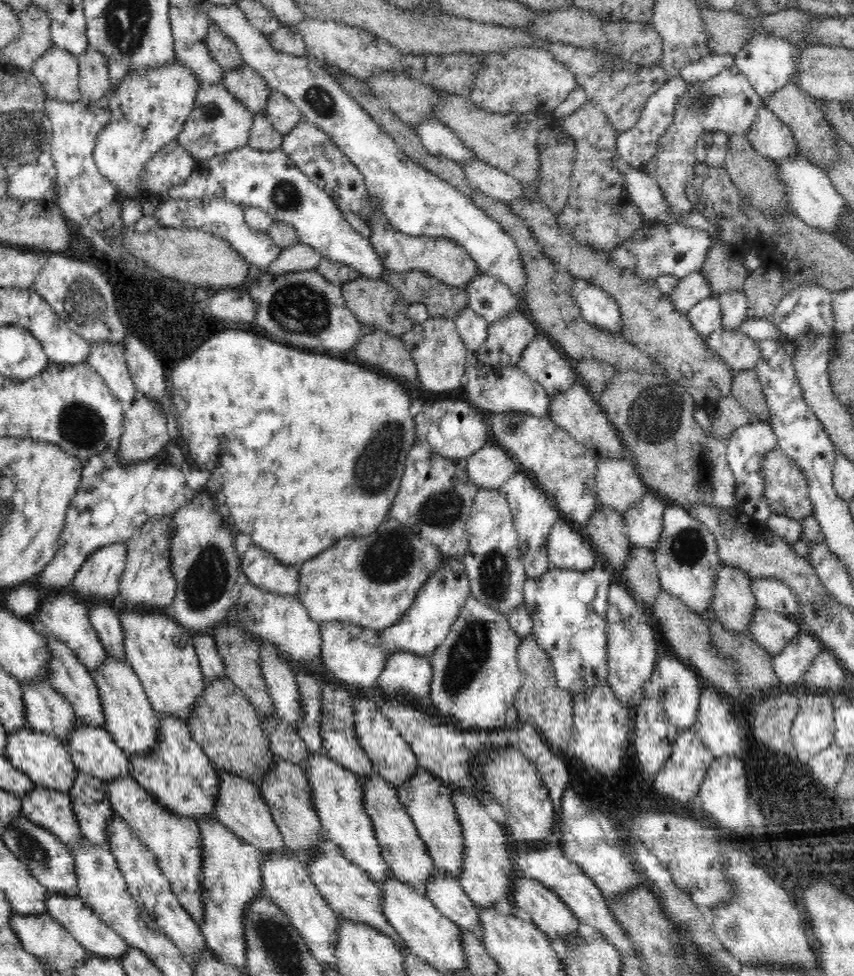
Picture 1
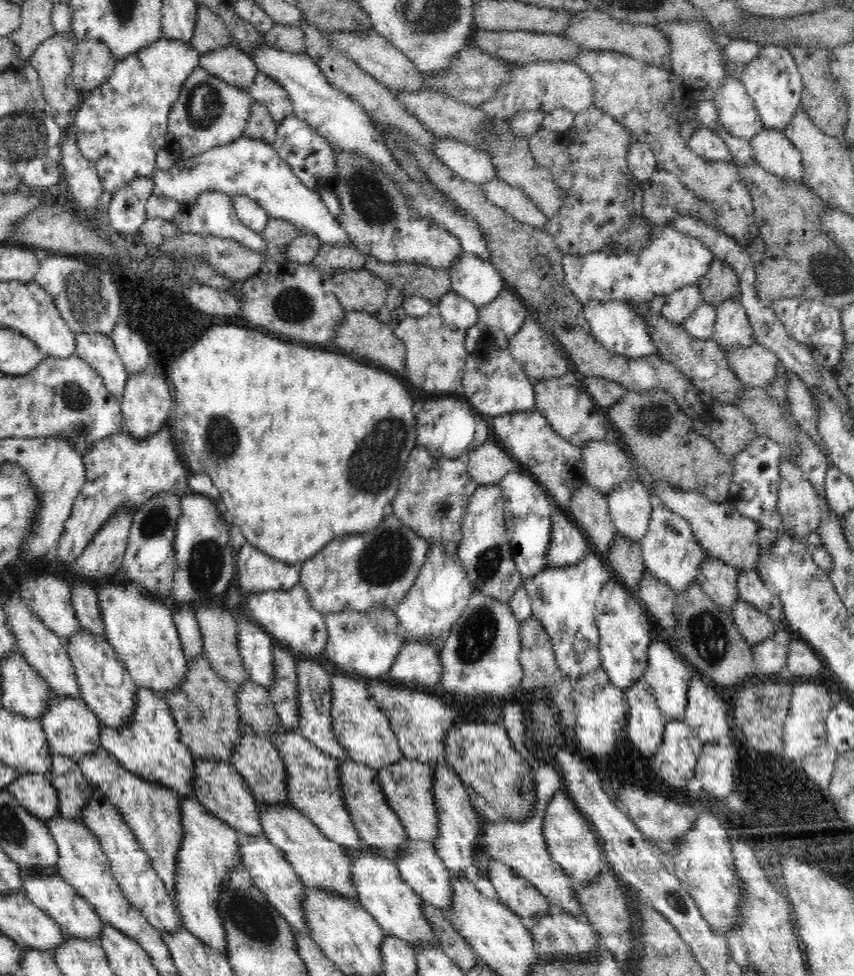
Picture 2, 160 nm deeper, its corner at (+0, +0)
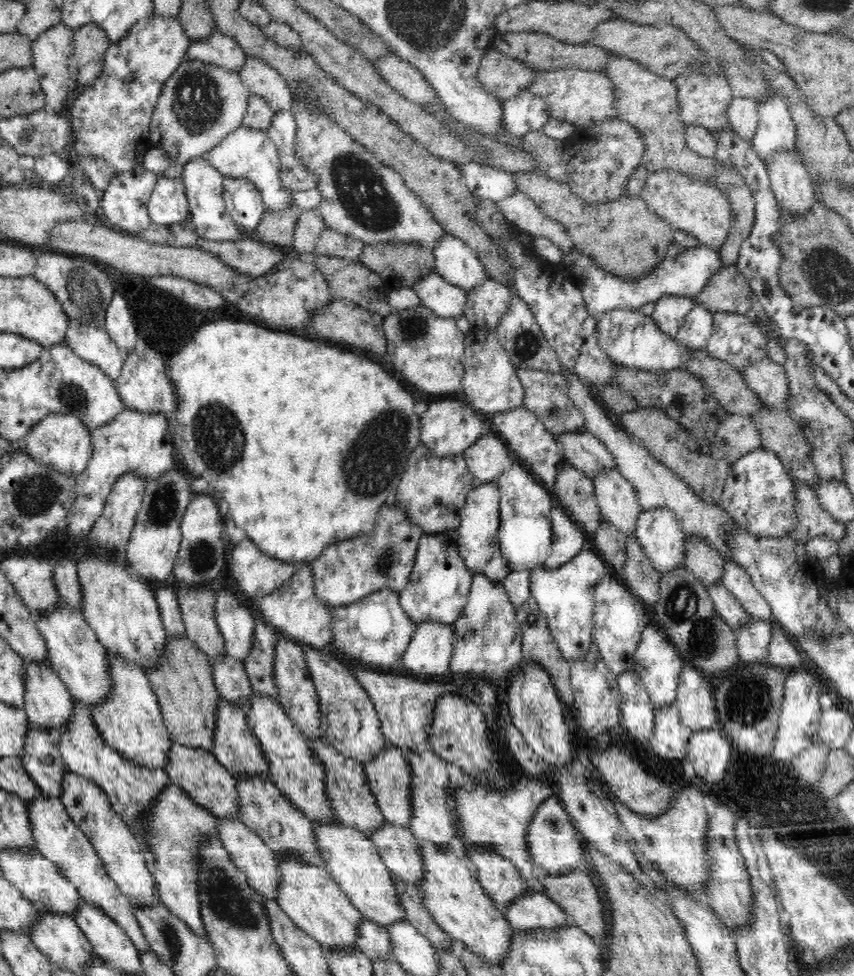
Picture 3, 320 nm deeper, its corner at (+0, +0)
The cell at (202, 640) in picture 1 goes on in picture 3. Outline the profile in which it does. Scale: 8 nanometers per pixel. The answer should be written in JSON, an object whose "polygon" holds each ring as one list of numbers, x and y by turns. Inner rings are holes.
{"polygon":[[173,583,160,586,154,591,159,606,159,611,162,615,162,620,164,621,164,626,166,627,168,636,185,636,186,627,184,626,182,620,183,616]]}

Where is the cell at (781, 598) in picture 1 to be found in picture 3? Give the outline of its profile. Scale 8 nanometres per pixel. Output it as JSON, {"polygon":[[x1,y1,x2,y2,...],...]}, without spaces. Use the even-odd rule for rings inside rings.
{"polygon":[[726,558,726,566,724,566,721,574,721,584,740,602,752,619,774,622,771,606,756,590,748,571,742,569,733,560,728,560,728,558]]}

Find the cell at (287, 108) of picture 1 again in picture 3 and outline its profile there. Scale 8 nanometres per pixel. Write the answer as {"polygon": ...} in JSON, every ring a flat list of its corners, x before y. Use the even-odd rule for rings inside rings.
{"polygon":[[247,55,246,62,238,73,251,94,266,99,274,112,291,110,293,93,274,67,268,66,258,57]]}

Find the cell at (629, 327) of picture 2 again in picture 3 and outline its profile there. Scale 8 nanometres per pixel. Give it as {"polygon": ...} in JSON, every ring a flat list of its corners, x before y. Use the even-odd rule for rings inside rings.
{"polygon":[[616,308,597,318,596,338,599,346,616,366,639,368,648,372,670,372,682,369,689,350,676,339,664,334,651,316,640,310]]}

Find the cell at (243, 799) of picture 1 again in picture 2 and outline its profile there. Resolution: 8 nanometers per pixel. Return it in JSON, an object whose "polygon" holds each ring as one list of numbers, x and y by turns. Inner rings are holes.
{"polygon":[[196,758,196,774,194,774,194,797,204,809,223,820,241,836,266,836,260,825,260,811,256,800,250,792,248,784,234,766,225,762,208,762]]}

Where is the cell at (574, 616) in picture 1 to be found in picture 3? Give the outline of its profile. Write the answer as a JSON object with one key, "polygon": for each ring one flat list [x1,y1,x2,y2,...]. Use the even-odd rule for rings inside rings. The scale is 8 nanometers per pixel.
{"polygon":[[581,550,559,568,536,567,530,572,531,595,548,619,548,628,568,664,580,660,593,644,594,591,604,576,604,561,592,550]]}

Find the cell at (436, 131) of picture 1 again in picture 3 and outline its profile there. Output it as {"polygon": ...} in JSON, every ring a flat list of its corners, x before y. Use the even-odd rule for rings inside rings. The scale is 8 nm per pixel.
{"polygon":[[470,162,459,167,464,175,464,182,475,197,486,200,504,200,517,191,512,173,494,168,487,163]]}

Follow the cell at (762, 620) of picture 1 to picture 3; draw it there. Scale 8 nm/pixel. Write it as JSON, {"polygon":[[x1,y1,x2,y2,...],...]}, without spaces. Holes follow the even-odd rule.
{"polygon":[[722,584,710,585,707,593,713,600,715,611,734,629,747,623,751,616,744,607,732,596,732,593]]}

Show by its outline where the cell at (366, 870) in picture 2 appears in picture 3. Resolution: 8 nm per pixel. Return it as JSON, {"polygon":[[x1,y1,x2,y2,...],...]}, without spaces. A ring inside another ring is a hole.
{"polygon":[[339,822,314,824,314,833,318,839,316,845,320,849,323,866,362,916,384,927,396,922,406,922,406,911,400,904,393,883,394,877,381,859,374,842,362,832,357,832,354,828,348,828]]}

